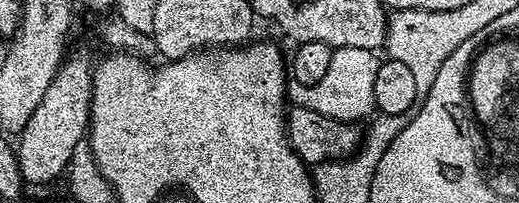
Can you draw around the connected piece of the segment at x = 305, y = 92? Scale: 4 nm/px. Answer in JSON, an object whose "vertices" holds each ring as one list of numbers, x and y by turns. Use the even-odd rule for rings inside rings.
{"vertices":[[340,47,334,50,332,63,324,79,315,85,295,84,289,90,288,97,294,105,308,107,308,111,320,111,328,119,337,121,361,122,361,117,375,112,374,88,376,71,380,64,379,54,373,49,364,47]]}

